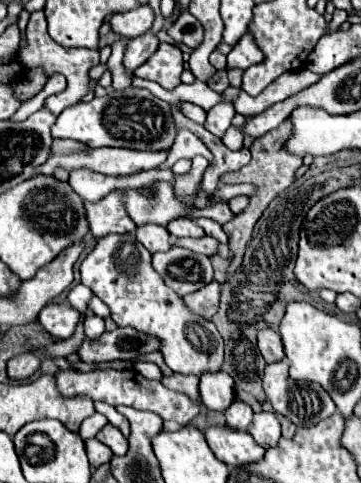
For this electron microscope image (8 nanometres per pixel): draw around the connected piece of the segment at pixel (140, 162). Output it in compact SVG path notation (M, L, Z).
M99 147L91 153L75 155L51 155L47 163L35 173L53 175L55 167L65 167L67 171L87 167L103 175L131 175L145 169L155 169L167 159L169 151L137 151L123 147Z

